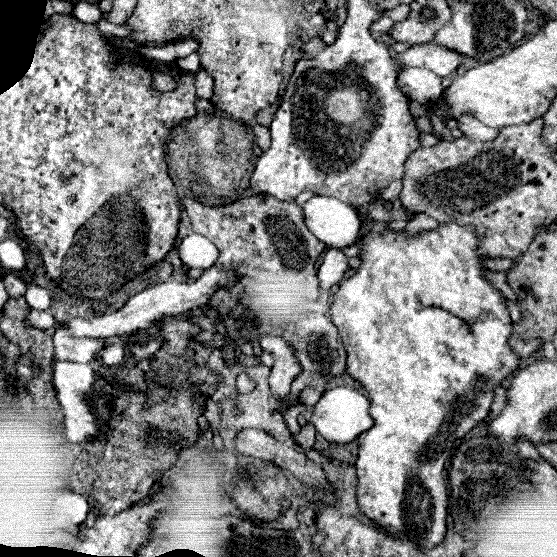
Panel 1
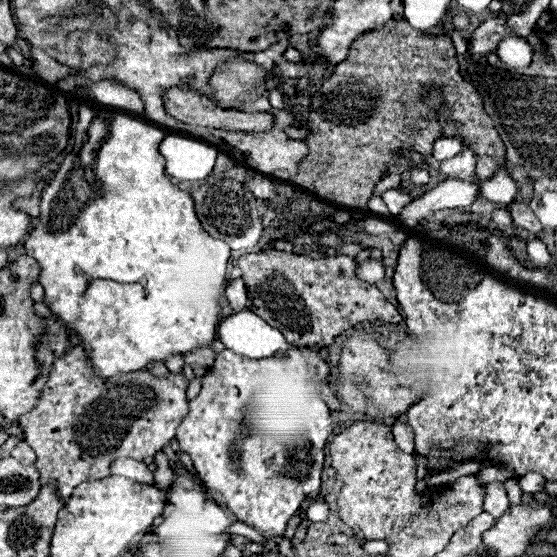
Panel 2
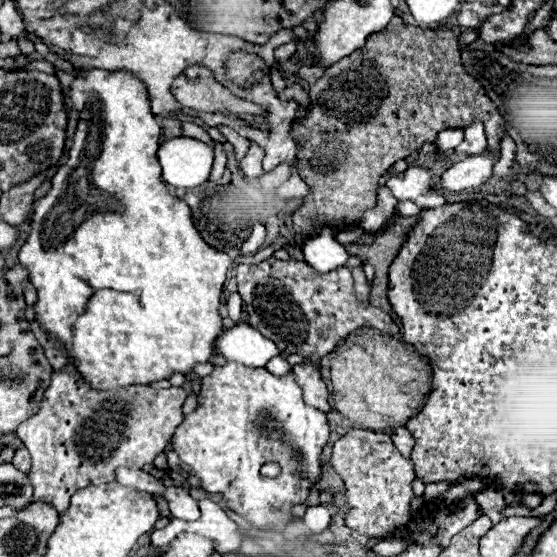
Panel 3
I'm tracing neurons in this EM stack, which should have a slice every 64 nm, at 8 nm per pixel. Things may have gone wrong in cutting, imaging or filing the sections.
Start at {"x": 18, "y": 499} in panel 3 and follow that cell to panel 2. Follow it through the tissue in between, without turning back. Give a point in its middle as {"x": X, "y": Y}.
{"x": 11, "y": 484}

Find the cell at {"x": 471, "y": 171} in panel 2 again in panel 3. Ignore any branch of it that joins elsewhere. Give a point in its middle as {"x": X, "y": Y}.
{"x": 476, "y": 140}

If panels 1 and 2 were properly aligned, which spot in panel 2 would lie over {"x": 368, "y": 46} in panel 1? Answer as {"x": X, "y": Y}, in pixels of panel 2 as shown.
{"x": 252, "y": 521}

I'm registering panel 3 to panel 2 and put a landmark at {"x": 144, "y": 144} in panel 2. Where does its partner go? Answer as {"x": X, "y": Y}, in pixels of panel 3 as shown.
{"x": 139, "y": 157}

